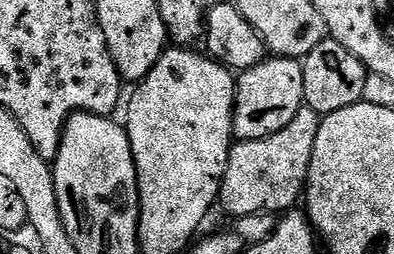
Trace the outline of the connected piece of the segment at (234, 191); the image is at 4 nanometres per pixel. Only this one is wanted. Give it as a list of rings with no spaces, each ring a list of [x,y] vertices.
[[[304,106],[295,113],[291,125],[279,129],[279,133],[271,133],[271,137],[262,139],[243,139],[234,142],[229,160],[227,173],[223,177],[219,207],[227,214],[233,215],[234,220],[252,215],[276,215],[288,213],[302,202],[305,193],[305,182],[309,180],[311,169],[311,152],[315,150],[315,137],[319,137],[319,125],[322,116],[315,113],[315,109]]]

